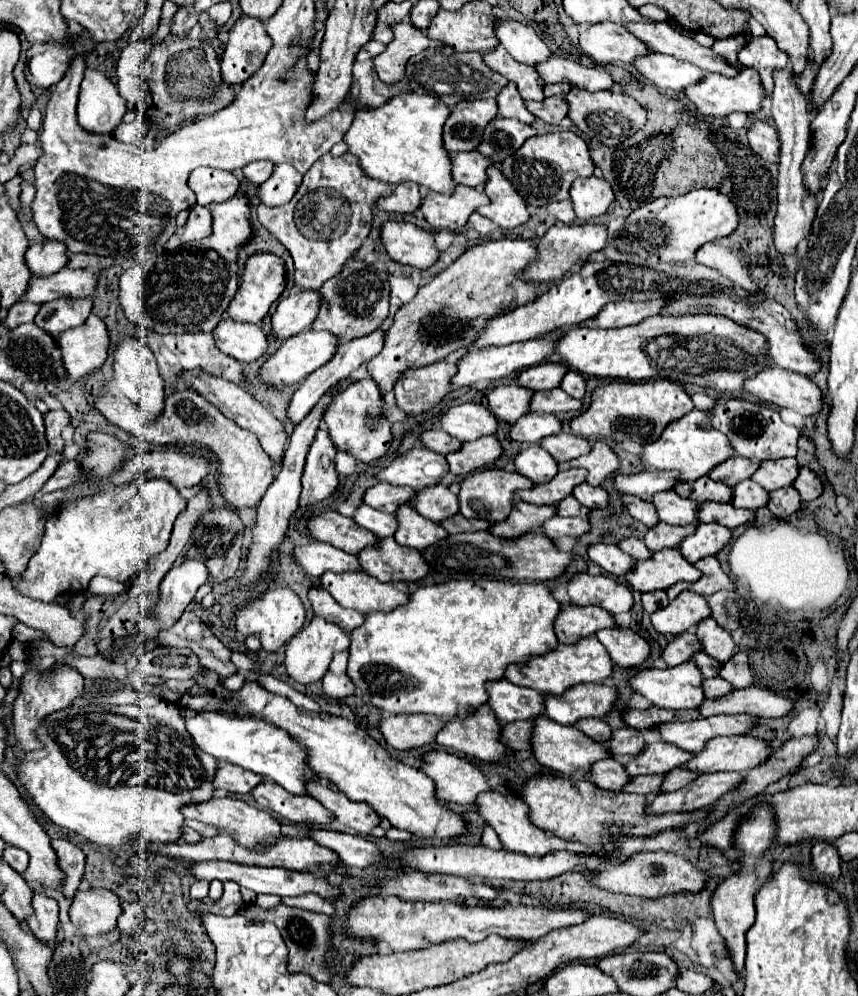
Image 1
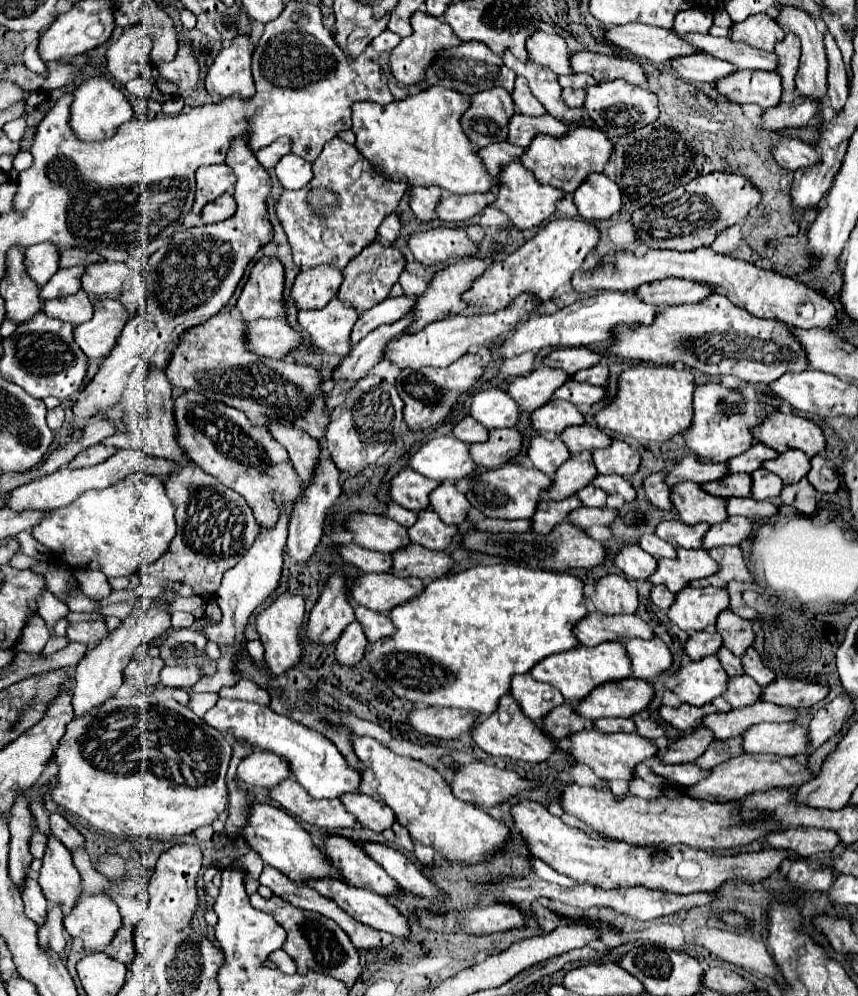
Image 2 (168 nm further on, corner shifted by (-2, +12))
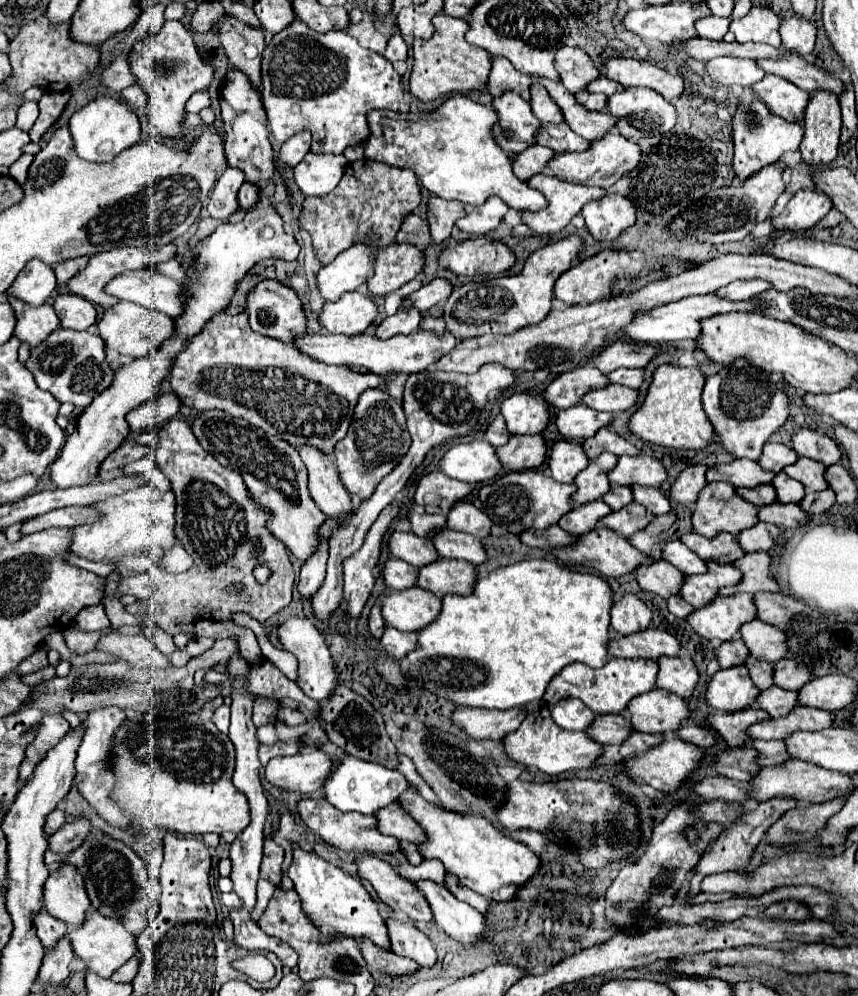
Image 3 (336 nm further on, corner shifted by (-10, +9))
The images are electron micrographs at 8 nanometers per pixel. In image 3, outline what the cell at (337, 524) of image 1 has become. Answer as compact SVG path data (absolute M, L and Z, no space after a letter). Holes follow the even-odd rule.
M399 531L393 533L389 541L389 549L395 557L403 559L413 567L425 567L439 559L433 541L417 537L415 533L399 533Z

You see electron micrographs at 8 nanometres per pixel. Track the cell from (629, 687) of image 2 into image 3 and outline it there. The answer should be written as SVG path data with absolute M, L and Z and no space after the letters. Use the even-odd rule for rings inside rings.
M653 689L649 695L639 695L629 703L625 717L641 733L675 733L681 721L689 717L689 705L675 693Z

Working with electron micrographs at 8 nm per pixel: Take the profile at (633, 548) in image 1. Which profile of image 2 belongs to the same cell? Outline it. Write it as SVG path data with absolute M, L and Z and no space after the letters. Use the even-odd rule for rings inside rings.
M645 534L645 536L641 536L639 546L641 546L645 552L649 552L651 556L655 556L655 558L673 558L673 556L675 556L673 544L657 538L655 534Z

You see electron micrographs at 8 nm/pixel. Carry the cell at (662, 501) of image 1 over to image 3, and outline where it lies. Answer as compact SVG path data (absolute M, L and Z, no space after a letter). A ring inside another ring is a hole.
M719 481L719 483L709 483L697 503L695 503L695 511L693 511L693 529L703 535L703 537L717 537L719 533L733 533L733 535L739 535L743 529L749 529L753 525L759 523L757 519L757 505L753 503L747 503L745 499L741 499L737 495L737 489L731 485L731 483L725 483L725 481Z

